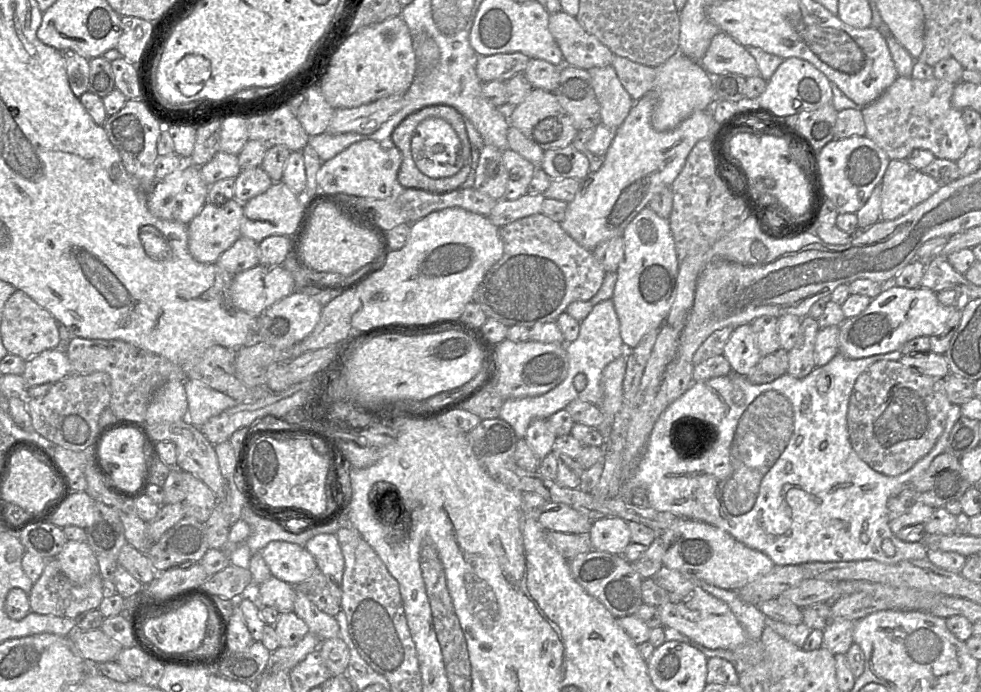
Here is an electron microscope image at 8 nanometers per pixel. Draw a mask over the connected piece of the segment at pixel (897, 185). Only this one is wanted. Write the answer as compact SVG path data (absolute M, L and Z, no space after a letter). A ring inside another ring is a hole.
M890 160L880 186L881 219L894 220L928 199L941 185L906 160Z

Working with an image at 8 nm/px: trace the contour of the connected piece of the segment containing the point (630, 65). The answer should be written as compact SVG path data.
M614 56L612 66L623 87L634 101L638 101L653 89L656 68L633 62L621 56Z

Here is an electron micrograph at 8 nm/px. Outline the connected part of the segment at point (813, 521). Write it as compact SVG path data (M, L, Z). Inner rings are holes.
M900 350L885 354L877 354L865 358L851 359L841 353L835 355L827 364L816 366L807 376L794 378L788 373L765 384L752 384L746 376L731 372L725 376L714 377L705 381L693 382L690 388L678 399L672 402L660 415L655 423L645 447L639 465L628 481L620 486L620 495L623 500L631 502L632 491L644 488L647 491L649 507L663 512L671 512L678 517L703 521L716 526L744 545L759 550L768 555L775 565L795 565L807 562L842 562L859 560L876 560L885 564L895 564L903 560L925 559L928 549L921 542L907 542L898 538L890 529L887 501L893 491L900 485L910 482L925 471L935 457L945 452L948 437L954 424L961 417L961 405L951 404L946 426L934 448L919 460L911 469L897 475L887 476L873 470L854 451L848 432L847 413L850 395L858 376L870 365L881 360L900 360ZM826 373L832 377L832 387L828 392L818 392L817 378Z

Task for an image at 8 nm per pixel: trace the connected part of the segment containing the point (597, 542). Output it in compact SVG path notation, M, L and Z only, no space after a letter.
M604 517L592 522L588 533L592 549L622 555L631 542L627 522L619 517Z

